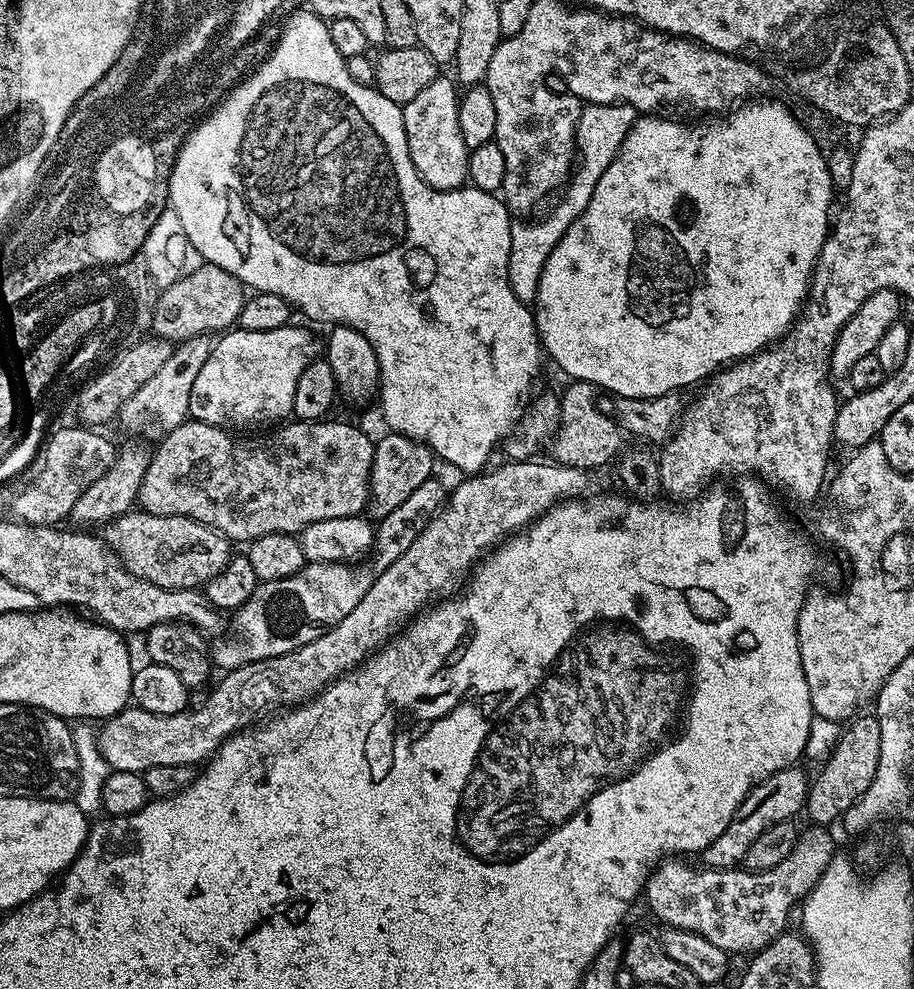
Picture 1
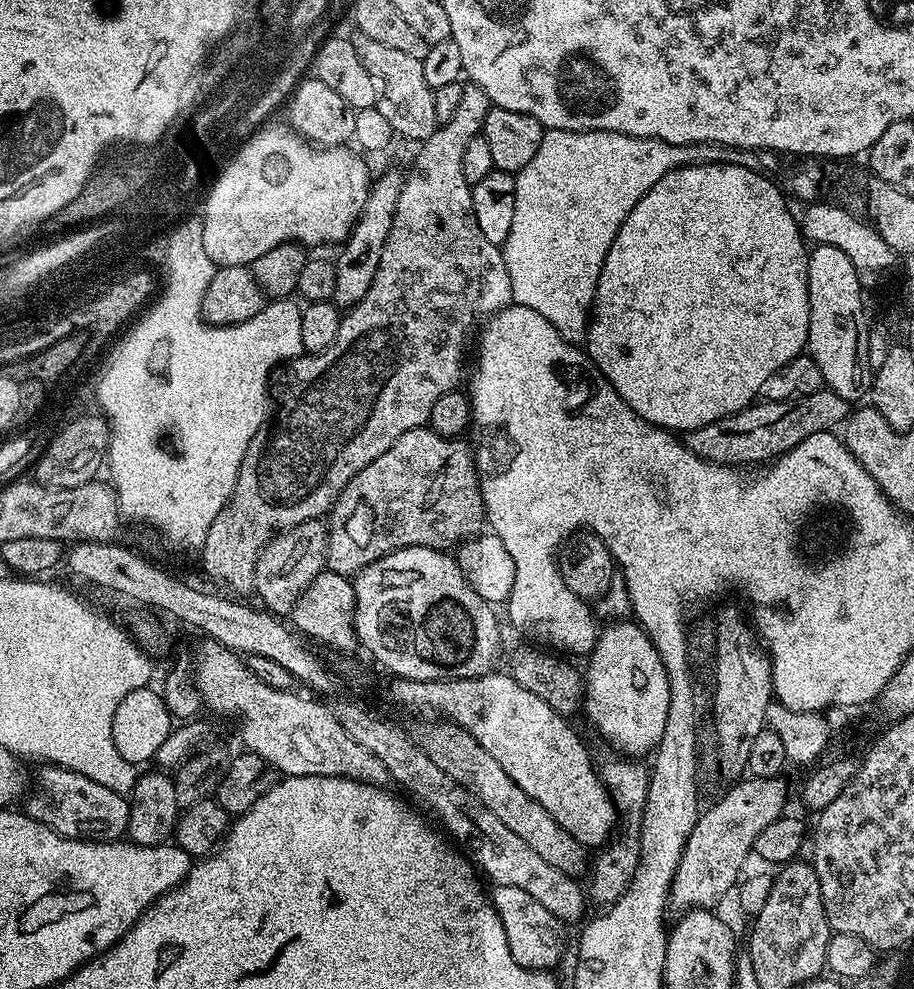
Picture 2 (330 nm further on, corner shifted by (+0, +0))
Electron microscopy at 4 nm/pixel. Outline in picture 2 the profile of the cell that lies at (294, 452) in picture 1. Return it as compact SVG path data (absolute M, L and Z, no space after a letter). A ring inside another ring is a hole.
M430 426L406 430L386 454L374 458L370 466L358 470L346 482L326 517L327 571L352 578L367 564L399 548L426 546L448 550L471 534L485 531L486 517L476 466L450 456L452 439L439 436Z

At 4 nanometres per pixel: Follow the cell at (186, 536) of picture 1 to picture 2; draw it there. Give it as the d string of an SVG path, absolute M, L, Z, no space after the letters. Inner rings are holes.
M307 520L293 528L286 528L283 532L276 533L269 539L268 544L258 554L258 560L254 566L254 582L256 583L255 595L260 595L259 603L267 611L281 617L287 617L295 606L302 590L318 576L320 572L325 571L324 551L328 545L328 530L320 520Z

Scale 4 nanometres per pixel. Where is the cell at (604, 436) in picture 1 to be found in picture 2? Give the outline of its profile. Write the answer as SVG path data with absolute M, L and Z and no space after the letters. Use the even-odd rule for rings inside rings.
M821 390L809 396L795 396L789 400L761 399L726 418L718 418L718 422L698 426L693 432L687 433L686 443L690 451L698 454L702 460L715 464L763 465L789 452L798 446L798 442L810 438L810 434L833 431L843 425L849 415L849 401L831 390Z

